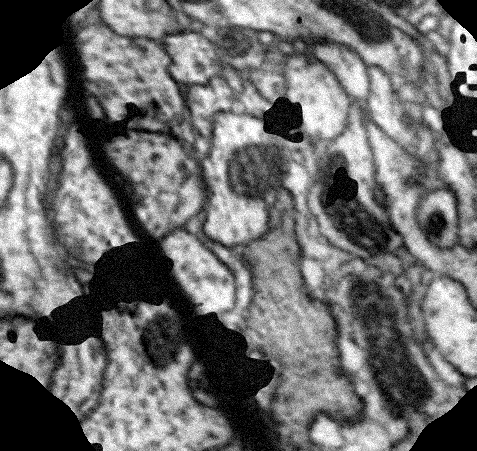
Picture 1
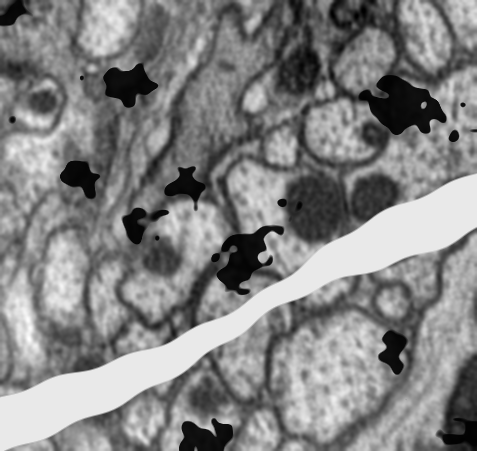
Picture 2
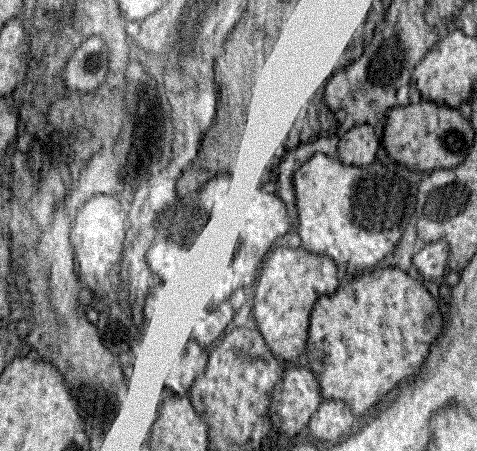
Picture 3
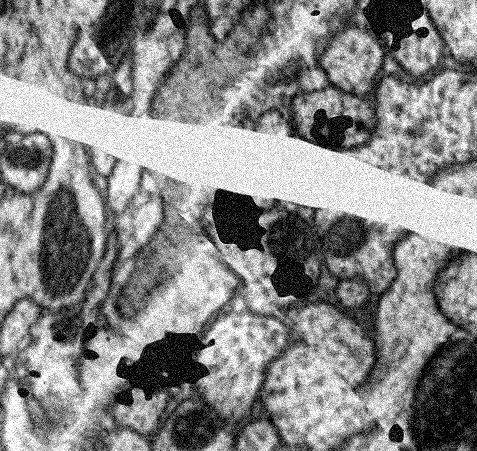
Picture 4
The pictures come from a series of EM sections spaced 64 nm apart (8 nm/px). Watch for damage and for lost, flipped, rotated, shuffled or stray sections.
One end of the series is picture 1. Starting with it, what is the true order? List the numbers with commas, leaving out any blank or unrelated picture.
1, 3, 2, 4

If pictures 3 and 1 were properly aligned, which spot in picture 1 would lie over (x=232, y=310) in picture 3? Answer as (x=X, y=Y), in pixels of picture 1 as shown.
(x=197, y=128)

